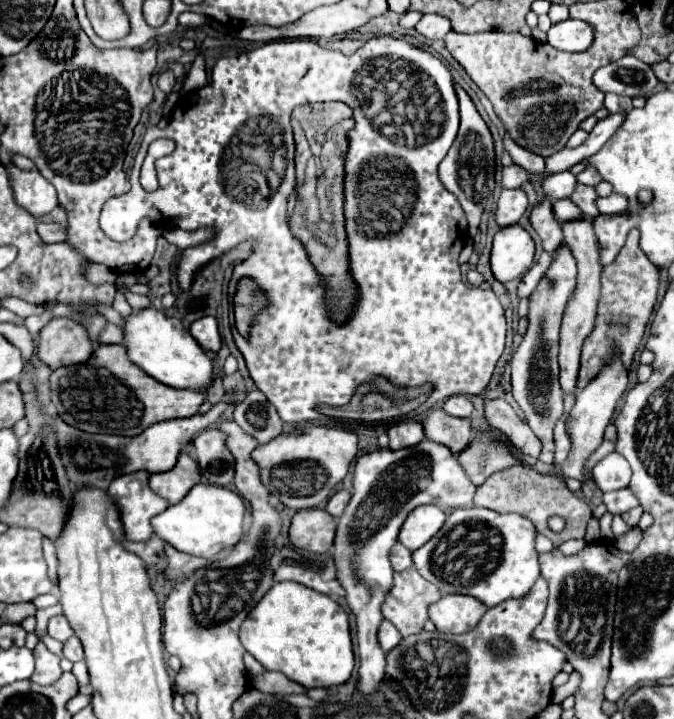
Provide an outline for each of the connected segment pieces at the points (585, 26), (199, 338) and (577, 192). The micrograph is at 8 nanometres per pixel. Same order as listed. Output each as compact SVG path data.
M564 20L548 30L548 44L566 52L584 52L594 42L594 28L584 20Z
M204 316L190 324L190 334L196 338L196 342L206 352L218 352L220 350L220 334L218 334L218 322L214 316Z
M580 182L576 184L576 188L574 188L572 196L570 196L570 200L582 210L582 214L584 214L586 218L598 214L596 204L594 204L596 198L598 198L598 194L594 192L594 188L592 188L592 186L584 186L584 184L580 184Z

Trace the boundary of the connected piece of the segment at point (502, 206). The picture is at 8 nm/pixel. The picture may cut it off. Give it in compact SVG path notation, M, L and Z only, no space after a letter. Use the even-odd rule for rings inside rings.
M520 188L502 190L502 194L498 198L498 204L496 204L494 220L496 220L496 224L500 228L518 224L522 214L526 212L526 208L528 208L528 198L526 198L526 194Z

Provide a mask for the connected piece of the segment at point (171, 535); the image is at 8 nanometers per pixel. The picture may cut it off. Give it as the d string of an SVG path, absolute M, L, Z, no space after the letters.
M196 484L182 502L168 506L168 510L152 518L152 526L164 542L180 552L210 560L222 548L238 544L244 532L244 512L244 500L236 492L214 484Z

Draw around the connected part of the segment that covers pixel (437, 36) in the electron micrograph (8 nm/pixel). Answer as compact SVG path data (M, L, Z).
M424 14L414 28L428 40L442 40L452 30L450 22L440 14Z

